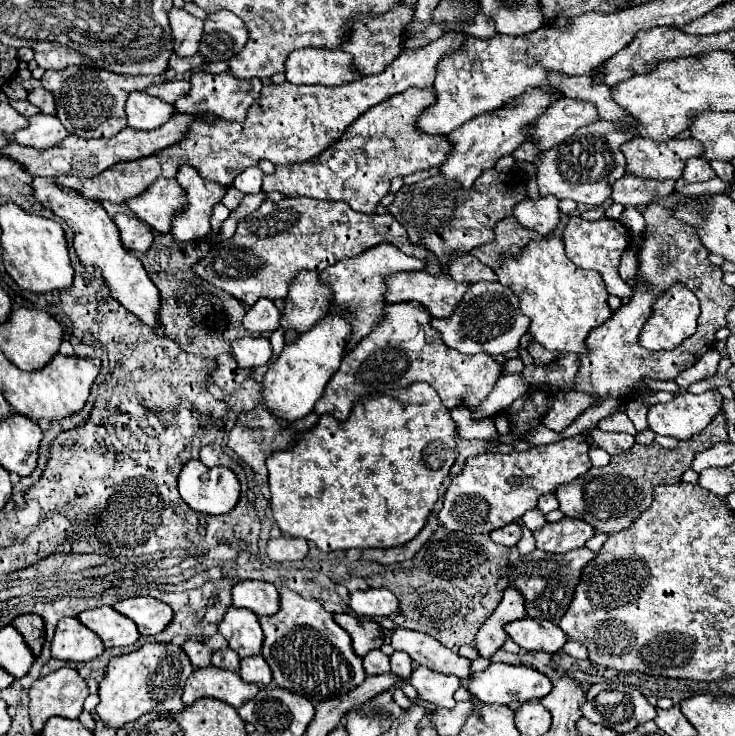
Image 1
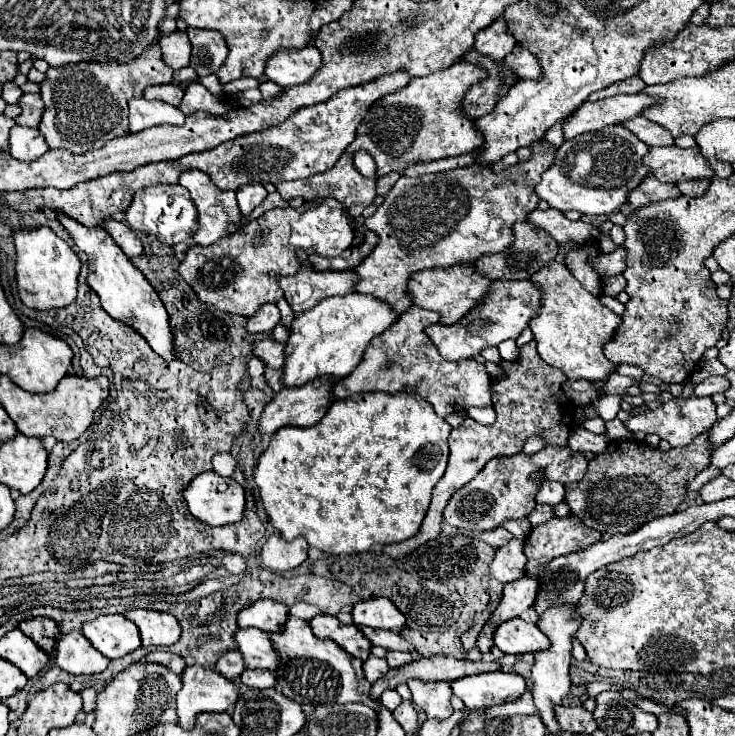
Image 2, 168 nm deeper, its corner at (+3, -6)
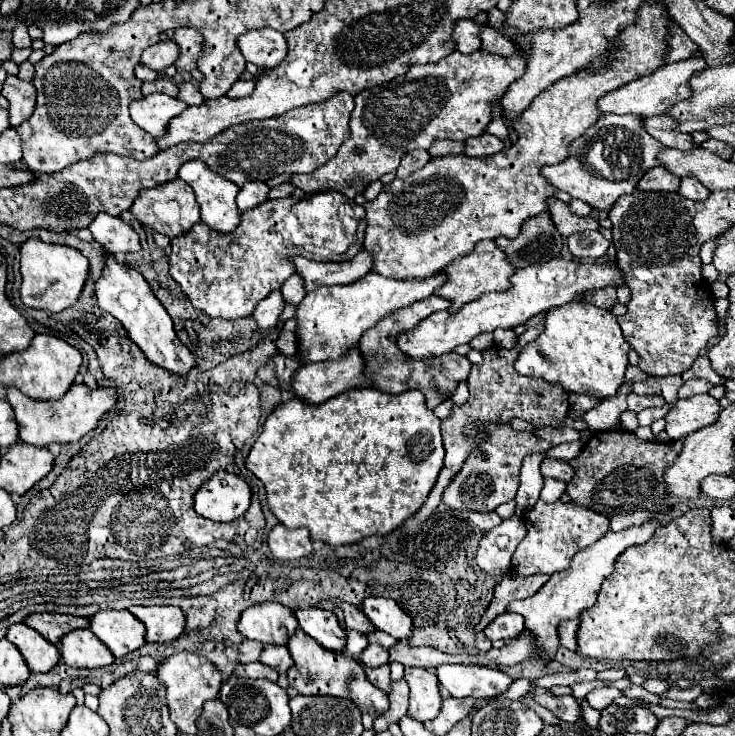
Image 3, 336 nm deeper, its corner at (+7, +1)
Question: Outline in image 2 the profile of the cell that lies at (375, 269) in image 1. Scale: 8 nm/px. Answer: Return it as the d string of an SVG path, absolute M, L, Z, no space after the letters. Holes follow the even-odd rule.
M537 142L537 146L531 146L531 158L525 162L519 162L499 174L489 170L473 170L467 168L455 168L441 174L427 174L421 178L409 178L401 176L393 190L385 196L385 202L377 208L377 212L371 218L365 218L365 226L375 230L379 236L379 244L373 248L373 252L357 266L353 272L361 276L355 282L355 292L369 294L381 302L385 302L397 316L409 308L413 302L407 296L407 280L413 272L429 270L429 268L449 268L455 264L473 264L483 254L495 254L505 250L513 244L511 226L515 222L521 222L527 218L531 210L537 208L537 194L535 194L535 180L541 180L541 174L553 164L555 150L547 146L547 142Z

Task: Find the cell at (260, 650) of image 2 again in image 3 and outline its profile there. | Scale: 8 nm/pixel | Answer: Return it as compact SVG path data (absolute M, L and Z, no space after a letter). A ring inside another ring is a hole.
M265 647L261 653L261 663L273 667L279 675L287 675L289 667L293 667L293 659L287 647Z

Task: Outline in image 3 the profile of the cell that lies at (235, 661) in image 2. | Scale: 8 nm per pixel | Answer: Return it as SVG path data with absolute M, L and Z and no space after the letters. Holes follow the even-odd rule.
M245 639L245 641L241 643L241 647L239 647L239 661L241 661L241 663L259 661L259 657L261 657L261 651L263 651L263 645L261 645L261 643Z

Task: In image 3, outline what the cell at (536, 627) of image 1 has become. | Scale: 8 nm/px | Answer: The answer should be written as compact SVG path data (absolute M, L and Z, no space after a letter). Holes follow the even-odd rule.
M503 613L499 617L495 617L487 627L485 627L485 637L495 641L495 639L513 639L517 637L521 631L525 629L525 621L521 615L517 613Z

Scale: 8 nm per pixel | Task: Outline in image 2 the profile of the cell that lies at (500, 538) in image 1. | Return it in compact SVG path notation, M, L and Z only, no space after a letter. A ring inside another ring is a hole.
M499 526L497 530L489 530L489 532L483 532L481 534L481 540L487 542L489 546L493 546L493 548L505 546L509 542L509 538L513 538L513 534L509 530L505 530L503 526Z

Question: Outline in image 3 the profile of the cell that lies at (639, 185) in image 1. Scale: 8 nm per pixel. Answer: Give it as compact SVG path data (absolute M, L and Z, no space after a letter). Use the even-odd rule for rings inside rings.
M653 167L653 171L647 171L641 177L641 183L637 189L641 191L677 191L679 177L669 173L665 167Z

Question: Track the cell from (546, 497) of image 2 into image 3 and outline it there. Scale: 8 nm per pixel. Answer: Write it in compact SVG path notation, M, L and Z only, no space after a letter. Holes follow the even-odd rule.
M545 459L541 465L541 473L543 473L543 477L553 477L553 479L561 479L561 481L571 481L575 475L575 471L569 463L555 461L555 459Z

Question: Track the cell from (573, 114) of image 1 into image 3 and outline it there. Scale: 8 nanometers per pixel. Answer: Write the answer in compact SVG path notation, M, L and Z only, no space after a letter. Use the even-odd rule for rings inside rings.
M689 57L683 61L675 61L675 63L667 63L663 67L659 67L655 73L647 75L647 77L639 77L637 81L631 81L623 87L619 87L617 91L611 91L609 95L603 95L599 99L599 107L601 113L619 113L619 115L627 115L627 113L635 113L641 117L651 117L651 115L663 115L667 113L673 103L679 103L683 99L687 99L691 95L691 85L689 79L703 71L707 65L705 61L699 57Z

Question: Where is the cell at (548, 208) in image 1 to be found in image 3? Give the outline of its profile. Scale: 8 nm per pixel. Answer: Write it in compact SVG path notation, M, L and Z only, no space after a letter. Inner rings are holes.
M553 199L549 201L549 213L553 215L553 221L563 237L569 237L573 233L583 233L583 231L597 231L599 223L593 217L579 217L569 211L569 205Z

